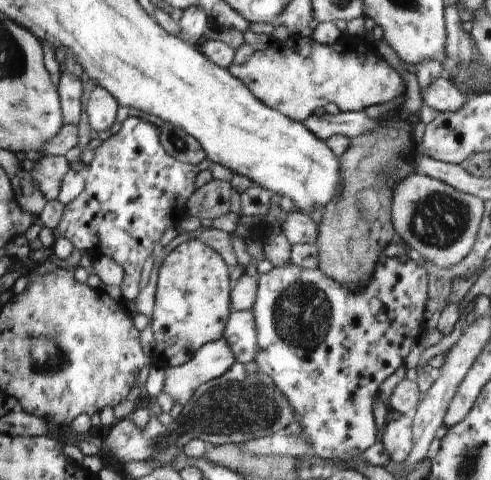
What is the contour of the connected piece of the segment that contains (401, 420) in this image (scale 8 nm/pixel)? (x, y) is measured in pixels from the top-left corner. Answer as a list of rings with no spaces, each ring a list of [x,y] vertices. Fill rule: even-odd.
[[[410,412],[390,421],[380,436],[384,450],[390,454],[390,460],[394,463],[405,462],[412,452],[412,418],[413,412]]]

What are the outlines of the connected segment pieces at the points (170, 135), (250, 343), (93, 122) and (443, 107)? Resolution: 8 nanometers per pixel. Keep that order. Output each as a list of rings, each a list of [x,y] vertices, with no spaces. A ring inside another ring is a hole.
[[[166,121],[157,127],[159,141],[164,147],[166,154],[183,163],[198,165],[207,159],[207,154],[195,138],[186,134],[180,126],[174,126]]]
[[[253,309],[245,311],[231,311],[222,340],[228,342],[232,354],[236,357],[235,362],[247,363],[254,360],[256,350],[258,350],[258,341],[256,338],[256,324],[254,324],[254,311]]]
[[[92,87],[87,103],[87,115],[90,128],[96,132],[106,132],[115,123],[118,114],[118,102],[102,87]]]
[[[445,76],[436,78],[428,88],[419,89],[424,104],[432,107],[436,112],[456,112],[466,104],[468,98]]]

